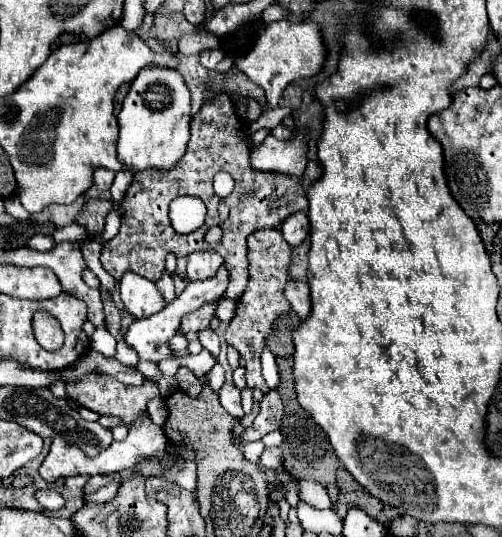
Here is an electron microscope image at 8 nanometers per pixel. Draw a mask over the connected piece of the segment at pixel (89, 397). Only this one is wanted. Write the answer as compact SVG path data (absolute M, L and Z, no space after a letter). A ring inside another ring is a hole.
M89 373L87 377L81 377L79 381L71 381L67 385L67 399L79 403L81 407L87 407L99 415L117 415L123 419L125 425L131 425L139 413L143 413L147 409L147 403L155 397L159 397L159 387L155 381L145 381L145 387L127 387L121 381L107 377L107 375L99 375L99 373Z

